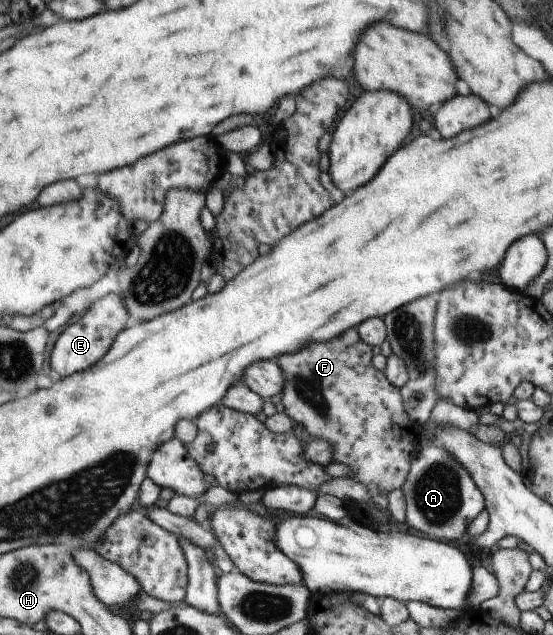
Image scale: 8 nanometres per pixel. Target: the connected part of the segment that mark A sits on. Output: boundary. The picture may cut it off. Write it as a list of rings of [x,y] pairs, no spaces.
[[[423,447],[417,451],[400,489],[406,504],[403,526],[415,529],[434,541],[467,539],[465,528],[484,508],[483,497],[469,478],[467,469],[443,447]]]

